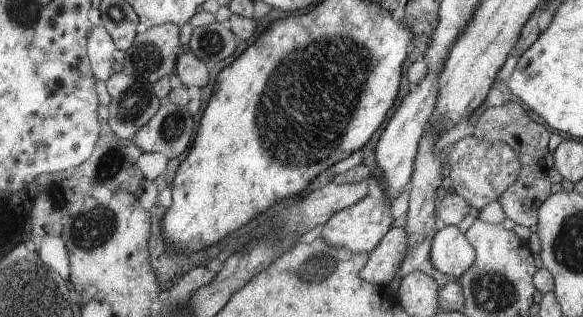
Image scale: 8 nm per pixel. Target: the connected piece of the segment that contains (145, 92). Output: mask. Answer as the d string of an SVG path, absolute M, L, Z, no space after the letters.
M173 23L151 27L134 37L134 45L125 51L124 69L114 73L105 83L111 97L107 126L116 133L116 137L132 139L153 119L162 103L154 94L152 85L164 75L175 73L176 60L184 51L180 45L180 29Z

